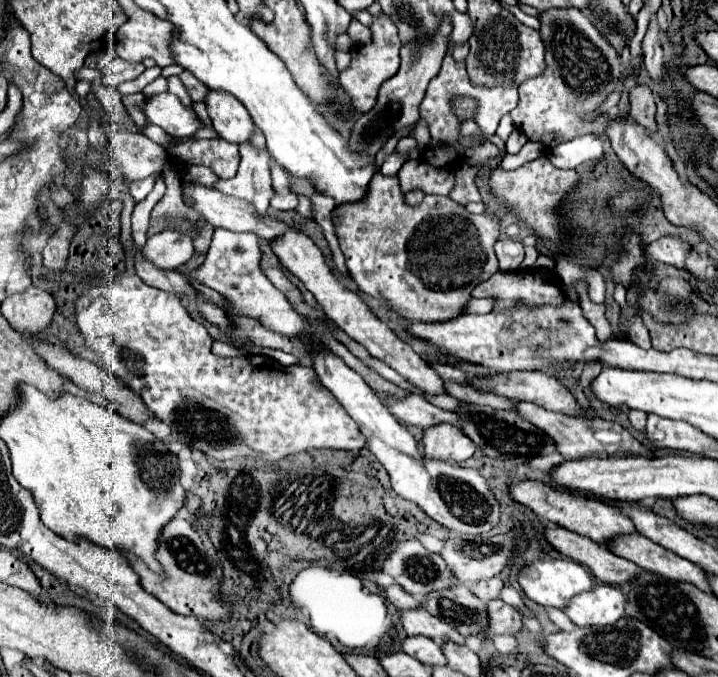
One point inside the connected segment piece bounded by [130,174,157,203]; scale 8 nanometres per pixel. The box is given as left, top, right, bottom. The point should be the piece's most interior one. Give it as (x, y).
(138, 189)

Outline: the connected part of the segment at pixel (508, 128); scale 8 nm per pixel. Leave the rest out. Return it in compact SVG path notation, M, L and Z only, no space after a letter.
M504 115L502 117L502 121L500 121L500 125L498 125L498 131L496 131L496 135L502 139L502 141L506 141L508 139L508 135L514 131L516 127L512 125L512 119L510 119L510 115Z

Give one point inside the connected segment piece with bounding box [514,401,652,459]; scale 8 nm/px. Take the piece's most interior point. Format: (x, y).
(575, 437)

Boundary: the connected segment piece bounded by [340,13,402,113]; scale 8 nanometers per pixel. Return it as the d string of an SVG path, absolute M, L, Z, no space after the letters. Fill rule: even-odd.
M386 13L376 15L372 19L370 31L372 31L372 41L366 43L366 45L354 45L350 49L350 55L352 55L350 67L340 71L340 85L352 97L352 103L356 105L356 109L360 113L368 113L376 105L376 97L378 97L380 85L386 79L394 77L398 67L400 67L400 45L402 43L398 39L398 29L392 23L392 19Z

